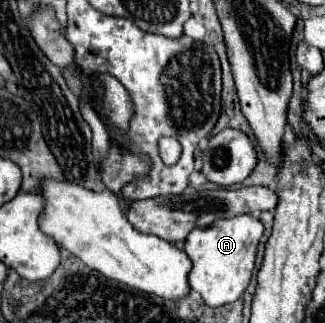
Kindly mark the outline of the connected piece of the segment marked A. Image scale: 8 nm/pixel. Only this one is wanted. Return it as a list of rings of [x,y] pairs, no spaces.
[[[250,214],[230,220],[216,220],[208,228],[192,230],[186,238],[184,252],[192,260],[190,288],[202,296],[208,306],[224,306],[236,302],[250,284],[254,270],[254,254],[264,234],[264,224]]]

